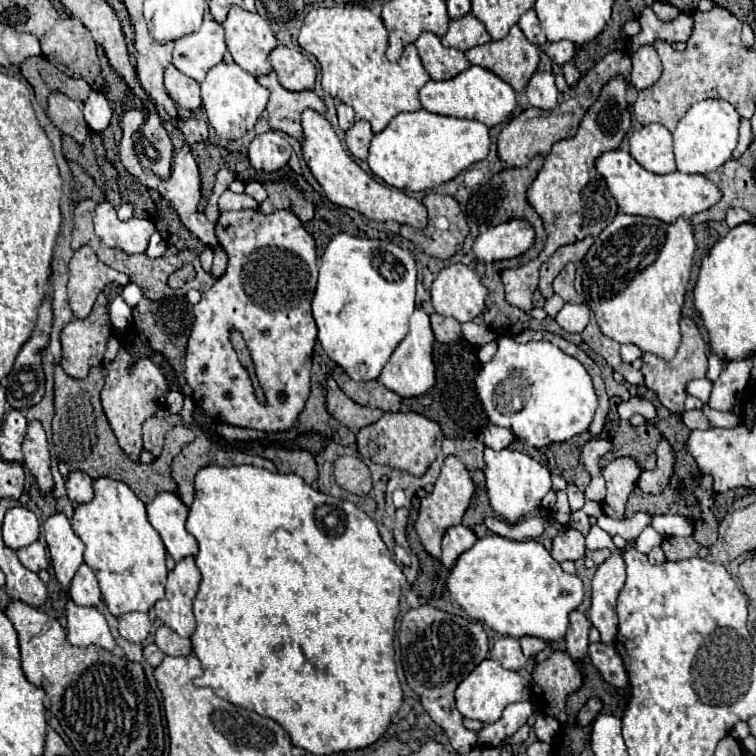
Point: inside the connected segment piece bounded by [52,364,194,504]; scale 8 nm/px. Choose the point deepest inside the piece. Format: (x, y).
(83, 440)

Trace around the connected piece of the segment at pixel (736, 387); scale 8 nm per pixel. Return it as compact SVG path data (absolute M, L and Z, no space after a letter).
M736 360L736 362L728 362L726 370L722 370L722 374L718 376L718 380L714 382L712 394L708 398L708 406L720 412L732 410L736 404L736 394L742 392L748 386L750 380L750 368L752 368L752 360Z

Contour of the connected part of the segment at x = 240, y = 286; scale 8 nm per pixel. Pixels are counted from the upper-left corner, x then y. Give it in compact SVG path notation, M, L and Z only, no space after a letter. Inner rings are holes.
M258 208L220 212L216 222L216 238L220 248L224 248L228 254L228 270L208 292L202 294L202 300L194 306L194 326L186 350L186 380L192 386L194 402L218 422L266 432L290 430L310 394L310 360L316 342L316 324L310 312L318 278L316 242L294 212L274 210L264 214ZM230 328L238 330L248 344L256 364L256 376L266 392L264 408L244 408L244 366L230 344Z

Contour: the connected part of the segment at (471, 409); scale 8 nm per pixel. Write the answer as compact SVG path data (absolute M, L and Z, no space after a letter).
M460 338L452 346L436 346L434 358L436 360L436 384L422 396L410 398L410 410L428 416L436 424L440 424L444 436L448 438L466 438L474 440L482 434L482 430L488 426L488 416L478 400L474 378L480 368L478 362L478 348L468 344L464 338Z

